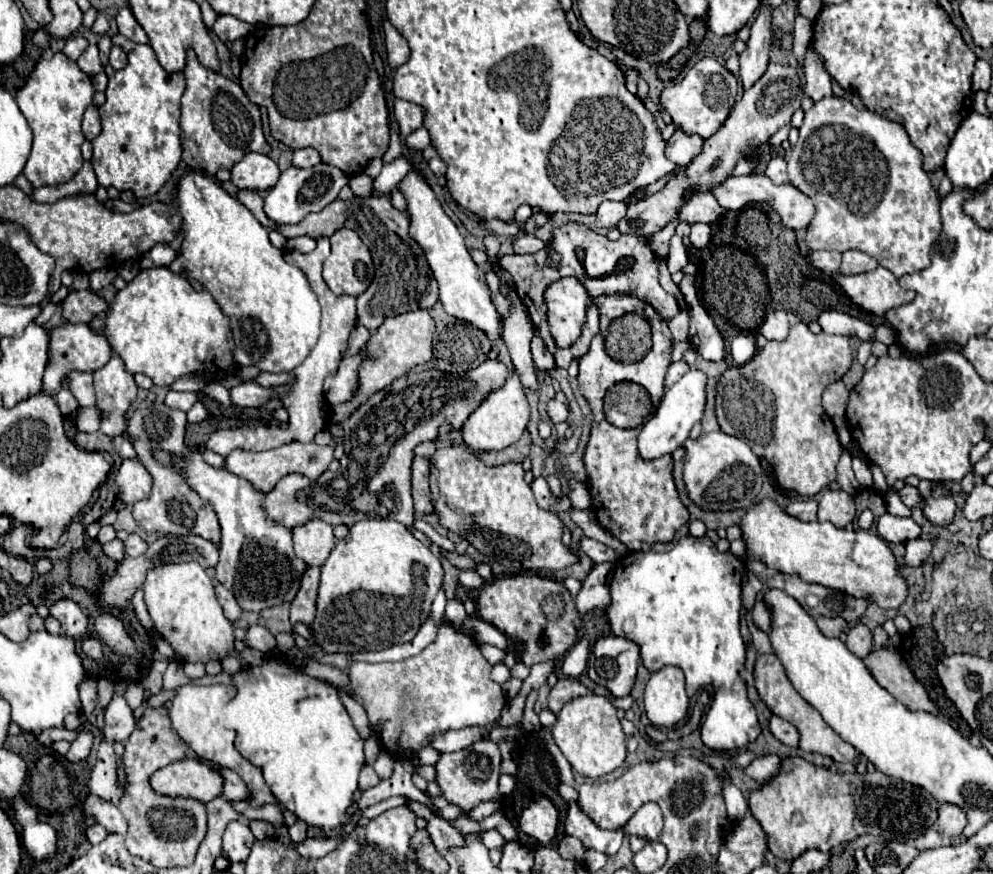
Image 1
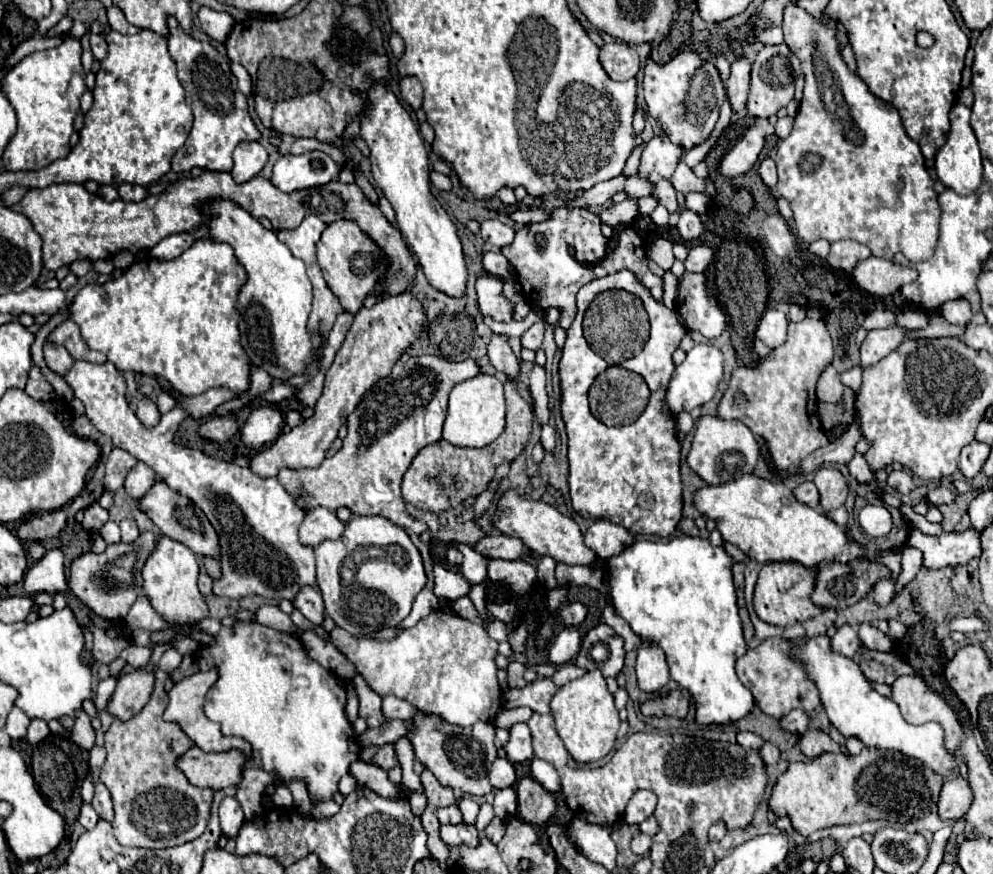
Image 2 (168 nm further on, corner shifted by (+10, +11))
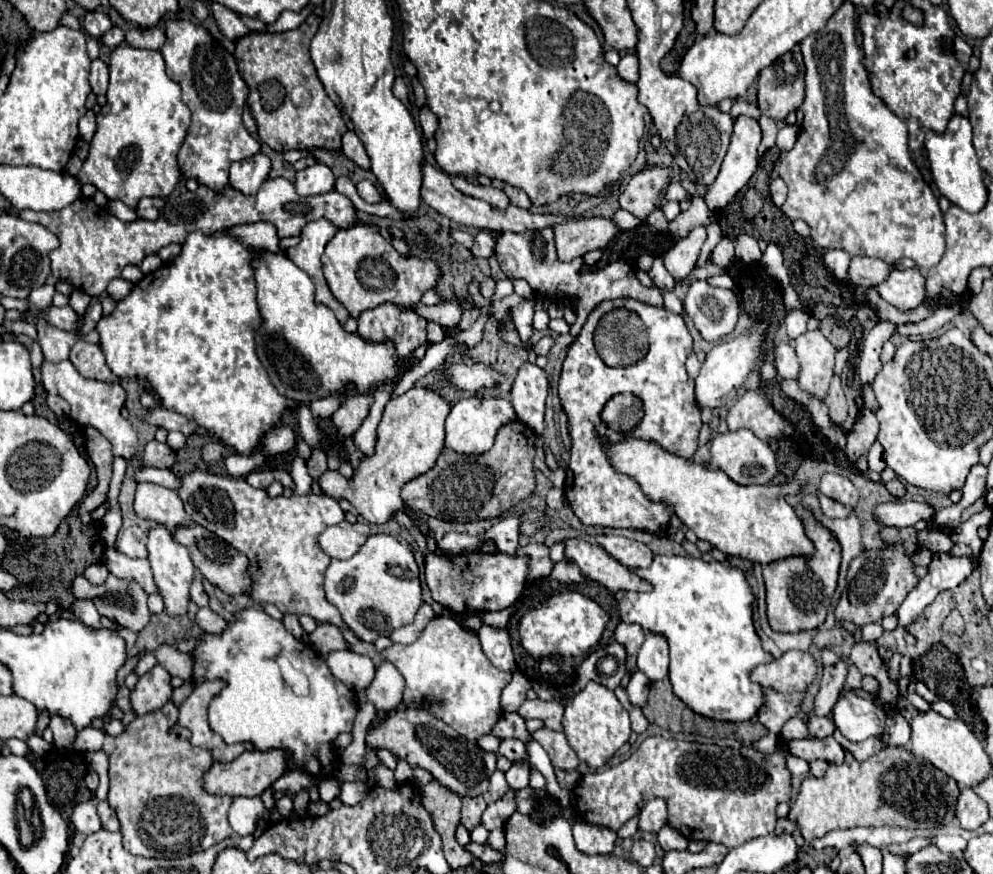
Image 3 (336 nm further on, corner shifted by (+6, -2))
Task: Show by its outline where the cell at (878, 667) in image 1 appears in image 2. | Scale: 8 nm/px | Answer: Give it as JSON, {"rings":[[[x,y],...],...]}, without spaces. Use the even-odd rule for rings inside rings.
{"rings":[[[919,675],[897,677],[891,685],[891,691],[891,699],[899,705],[909,723],[921,725],[927,721],[937,721],[945,729],[947,749],[955,751],[959,747],[963,741],[963,731],[953,709],[937,693],[933,693]]]}

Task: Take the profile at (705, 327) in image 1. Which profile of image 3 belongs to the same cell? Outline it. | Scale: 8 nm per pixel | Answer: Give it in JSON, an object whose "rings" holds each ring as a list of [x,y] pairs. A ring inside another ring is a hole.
{"rings":[[[697,280],[689,288],[683,304],[705,340],[717,342],[733,332],[739,316],[739,300],[733,290],[717,288],[705,280]]]}

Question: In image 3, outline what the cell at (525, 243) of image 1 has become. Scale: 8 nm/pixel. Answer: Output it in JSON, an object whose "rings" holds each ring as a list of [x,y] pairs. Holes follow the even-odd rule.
{"rings":[[[479,230],[475,234],[475,242],[471,246],[471,254],[475,258],[489,258],[489,256],[493,256],[493,252],[495,252],[493,236],[489,232],[485,232],[485,230]]]}

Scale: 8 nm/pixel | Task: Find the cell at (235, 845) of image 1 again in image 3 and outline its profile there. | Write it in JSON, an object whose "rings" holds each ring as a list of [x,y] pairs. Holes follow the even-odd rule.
{"rings":[[[259,796],[253,798],[235,798],[229,810],[229,824],[237,836],[253,834],[257,822],[267,816],[267,810]]]}

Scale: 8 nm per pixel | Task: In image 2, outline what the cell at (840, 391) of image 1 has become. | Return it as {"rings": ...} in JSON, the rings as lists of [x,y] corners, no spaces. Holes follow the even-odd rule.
{"rings":[[[829,365],[821,377],[819,377],[819,383],[817,383],[817,399],[823,401],[823,403],[837,403],[843,395],[843,389],[845,385],[841,383],[841,377],[839,373]]]}

